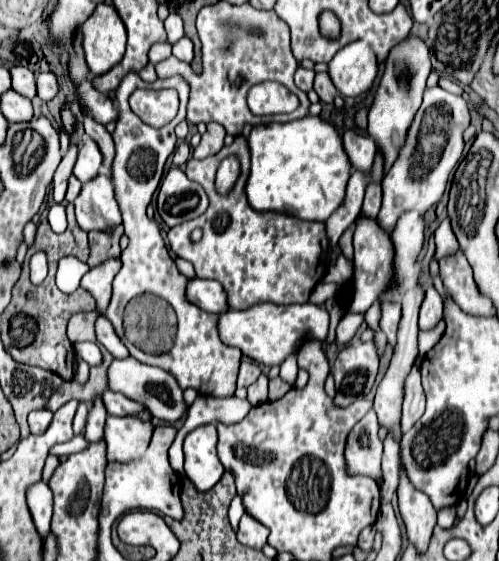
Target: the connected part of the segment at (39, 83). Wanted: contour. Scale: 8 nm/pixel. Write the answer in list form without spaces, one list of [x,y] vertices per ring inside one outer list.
[[[52,71],[40,73],[36,77],[36,87],[38,87],[38,97],[44,99],[44,101],[50,101],[58,95],[58,79]]]

